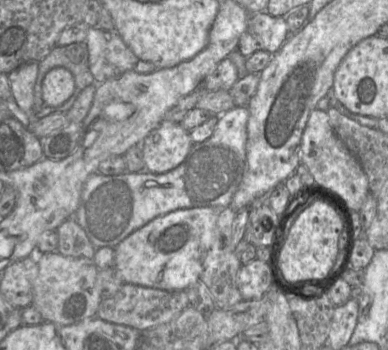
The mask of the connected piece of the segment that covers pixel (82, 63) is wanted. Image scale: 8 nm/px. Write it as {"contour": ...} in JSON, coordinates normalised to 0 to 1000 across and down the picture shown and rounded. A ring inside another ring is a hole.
{"contour":[[[219,120],[191,123],[173,131],[144,131],[121,163],[98,180],[98,217],[88,246],[85,314],[90,326],[111,311],[113,303],[108,283],[111,223],[131,197],[144,191],[168,194],[188,211],[193,260],[157,303],[129,306],[124,329],[170,323],[188,303],[209,260],[245,234],[229,197],[229,149]]]}

